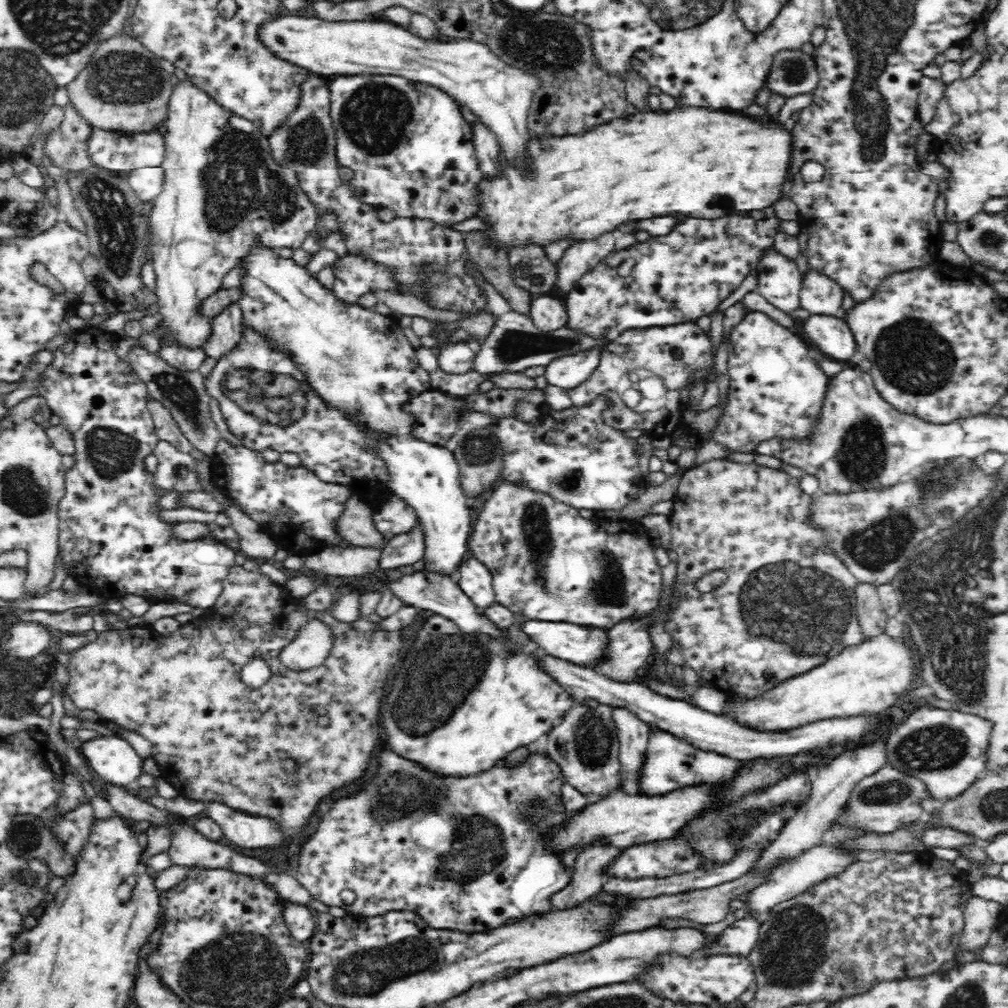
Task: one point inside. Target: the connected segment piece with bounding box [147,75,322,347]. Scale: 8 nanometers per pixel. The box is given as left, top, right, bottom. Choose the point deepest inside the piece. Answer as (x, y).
(222, 194)

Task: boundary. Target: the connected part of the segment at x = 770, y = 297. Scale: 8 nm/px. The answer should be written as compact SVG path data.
M776 246L765 248L756 265L758 285L756 291L776 308L790 314L800 308L800 270L794 260L776 250Z

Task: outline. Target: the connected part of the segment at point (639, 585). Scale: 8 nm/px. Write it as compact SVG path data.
M516 479L515 481L505 480L500 484L491 494L486 494L483 498L484 503L478 509L476 524L472 526L472 534L468 542L469 555L473 556L480 562L488 564L488 568L492 568L492 576L494 576L494 590L496 590L496 600L500 600L500 604L508 606L514 612L524 614L526 618L532 620L546 620L548 622L570 622L584 627L608 629L612 628L614 624L622 621L648 621L648 635L650 641L656 646L660 654L664 654L665 650L673 645L670 636L664 633L664 626L661 620L656 619L656 612L659 608L660 594L662 591L663 573L661 567L658 565L657 559L654 554L654 547L647 543L647 531L642 526L633 521L631 523L619 523L610 526L606 520L594 520L583 518L578 513L578 509L570 504L559 501L546 492L536 491L530 485L524 483L524 479Z

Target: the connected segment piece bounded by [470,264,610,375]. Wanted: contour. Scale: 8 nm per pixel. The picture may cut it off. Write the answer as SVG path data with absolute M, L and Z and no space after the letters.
M470 264L470 273L474 277L480 279L480 287L482 293L488 299L489 311L495 316L495 323L490 334L484 338L484 343L480 345L475 359L475 365L472 369L476 369L480 374L487 375L497 372L524 372L524 370L534 366L545 366L554 358L560 356L568 356L597 348L606 343L610 339L609 334L600 333L597 337L586 335L582 329L574 329L570 327L568 322L561 327L551 331L543 331L536 327L529 315L523 315L516 312L510 306L505 298L502 298L492 286L487 284L481 274Z

